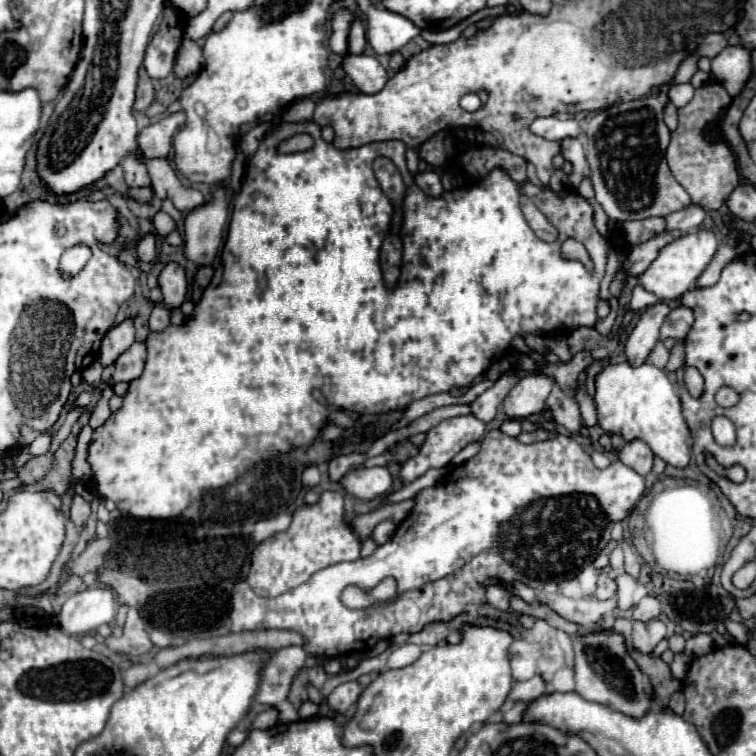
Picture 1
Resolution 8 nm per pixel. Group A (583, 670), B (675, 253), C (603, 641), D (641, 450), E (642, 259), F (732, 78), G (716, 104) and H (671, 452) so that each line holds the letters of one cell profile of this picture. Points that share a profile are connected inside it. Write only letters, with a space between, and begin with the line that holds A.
A C
B
D
E
F
G
H

